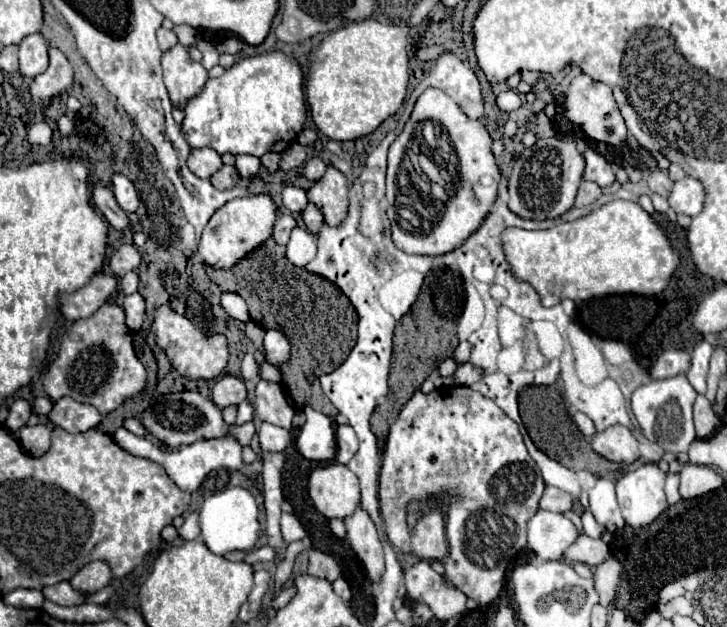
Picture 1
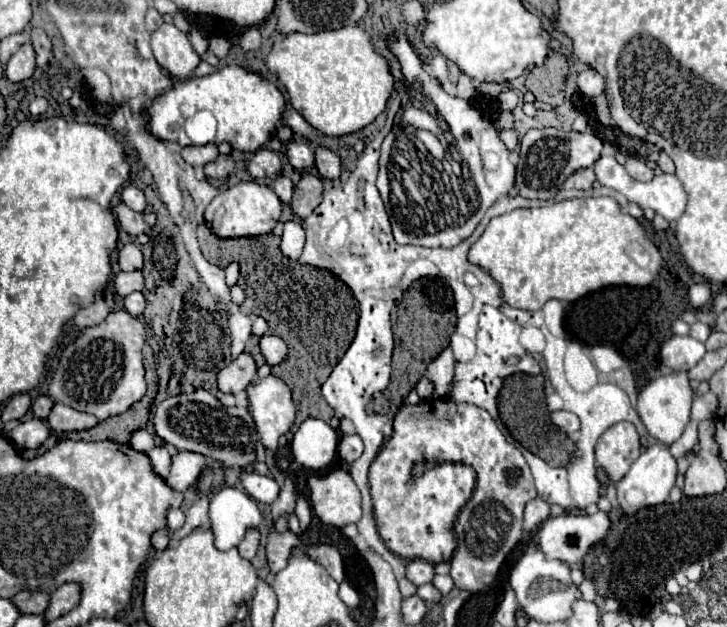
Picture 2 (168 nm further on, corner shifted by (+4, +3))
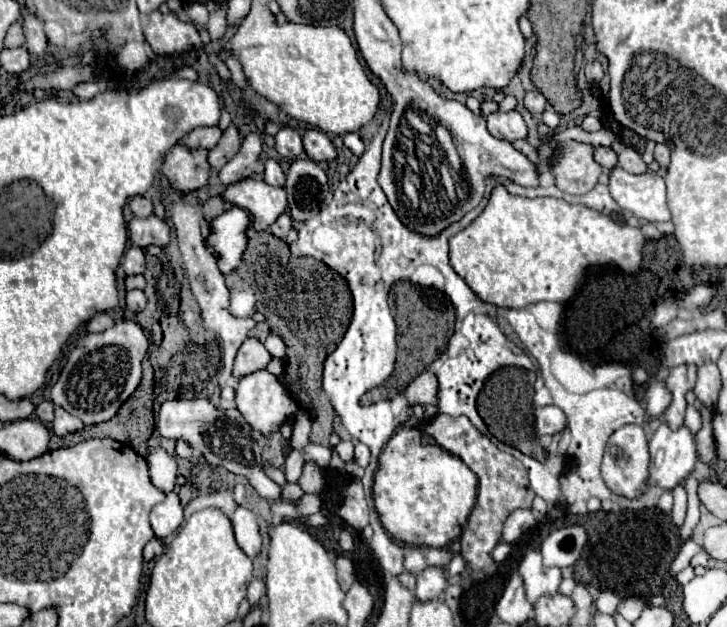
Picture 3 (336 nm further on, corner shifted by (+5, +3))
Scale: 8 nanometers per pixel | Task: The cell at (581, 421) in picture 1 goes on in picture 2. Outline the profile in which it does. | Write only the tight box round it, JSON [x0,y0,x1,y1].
[552,410,580,434]

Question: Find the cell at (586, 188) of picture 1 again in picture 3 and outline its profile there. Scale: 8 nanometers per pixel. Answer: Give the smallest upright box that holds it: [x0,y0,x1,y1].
[549,140,603,194]

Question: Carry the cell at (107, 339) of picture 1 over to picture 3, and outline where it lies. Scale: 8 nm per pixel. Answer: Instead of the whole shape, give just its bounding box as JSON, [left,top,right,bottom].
[51,320,149,426]

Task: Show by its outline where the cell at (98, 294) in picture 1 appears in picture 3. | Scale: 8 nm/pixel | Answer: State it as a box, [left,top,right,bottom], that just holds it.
[87,312,115,332]

